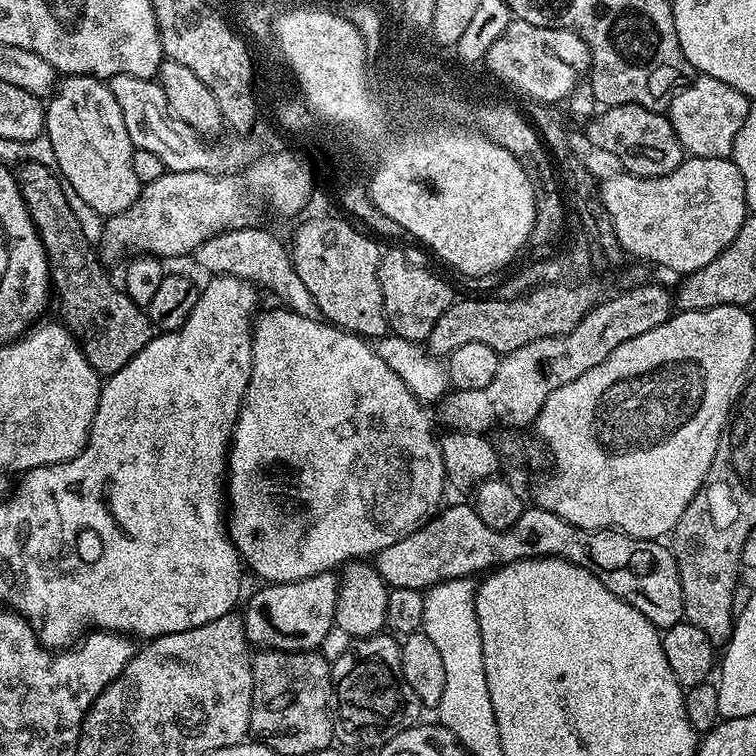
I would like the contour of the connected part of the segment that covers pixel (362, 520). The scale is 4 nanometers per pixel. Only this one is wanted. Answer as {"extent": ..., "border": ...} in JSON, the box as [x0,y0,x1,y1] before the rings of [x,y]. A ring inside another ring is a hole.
{"extent":[226,306,446,584],"border":[[[276,306],[273,312],[261,311],[257,315],[252,329],[252,373],[250,374],[250,382],[236,424],[232,427],[232,439],[228,445],[228,455],[226,457],[226,523],[228,525],[228,537],[232,539],[236,549],[240,551],[240,559],[246,565],[247,571],[249,568],[254,575],[261,576],[261,581],[270,584],[298,582],[302,578],[310,578],[320,572],[331,572],[339,569],[347,562],[375,557],[377,552],[386,550],[386,546],[394,546],[394,542],[406,538],[406,534],[414,534],[414,530],[418,530],[423,524],[427,524],[433,516],[437,515],[442,508],[440,499],[444,496],[444,488],[446,489],[446,477],[442,454],[440,453],[440,442],[437,433],[435,431],[432,433],[432,420],[428,417],[428,412],[424,408],[427,407],[408,389],[406,382],[402,382],[402,378],[398,378],[398,374],[394,374],[394,370],[390,370],[390,366],[386,366],[386,362],[382,362],[382,358],[378,358],[375,347],[365,337],[355,336],[352,332],[337,328],[336,325],[329,324],[323,319],[302,318],[302,314],[290,312],[283,306]]]}

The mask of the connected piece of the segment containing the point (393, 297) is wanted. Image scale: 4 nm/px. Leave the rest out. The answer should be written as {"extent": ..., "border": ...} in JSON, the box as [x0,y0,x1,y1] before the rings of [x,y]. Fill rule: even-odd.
{"extent":[378,248,454,342],"border":[[[392,248],[380,257],[378,282],[382,286],[382,302],[384,317],[388,320],[391,335],[401,336],[417,342],[427,341],[430,330],[434,330],[434,322],[442,318],[442,314],[452,305],[454,293],[444,280],[439,280],[432,272],[424,268],[415,268],[408,261],[408,256],[398,249]]]}

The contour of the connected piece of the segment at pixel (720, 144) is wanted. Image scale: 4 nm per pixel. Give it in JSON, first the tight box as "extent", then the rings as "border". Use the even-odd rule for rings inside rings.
{"extent":[666,75,749,159],"border":[[[697,75],[669,99],[666,115],[689,157],[722,159],[731,157],[734,138],[742,130],[742,122],[746,122],[749,107],[748,97],[734,90],[734,86],[718,82],[718,78]]]}

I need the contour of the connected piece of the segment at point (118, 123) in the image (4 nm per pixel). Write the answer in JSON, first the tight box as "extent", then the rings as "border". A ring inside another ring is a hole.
{"extent":[44,76,142,218],"border":[[[64,76],[47,101],[44,132],[65,185],[100,218],[125,212],[138,198],[142,185],[134,175],[130,134],[126,134],[122,110],[105,81],[97,76]]]}

